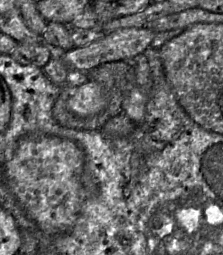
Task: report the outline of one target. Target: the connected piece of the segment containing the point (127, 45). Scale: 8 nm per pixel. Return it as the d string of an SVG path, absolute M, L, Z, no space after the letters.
M144 27L117 30L87 46L63 53L62 59L68 67L78 71L88 71L105 63L131 60L150 46L156 34Z

